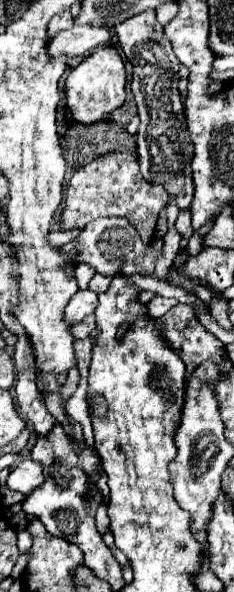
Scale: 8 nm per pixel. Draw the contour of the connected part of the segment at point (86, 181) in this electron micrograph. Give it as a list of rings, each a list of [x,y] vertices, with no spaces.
[[[112,151],[106,153],[86,167],[78,169],[70,179],[66,193],[66,207],[62,213],[62,229],[84,227],[88,221],[98,217],[126,217],[148,243],[154,235],[160,209],[168,203],[168,193],[160,185],[150,185],[138,167],[138,159],[132,153]]]

